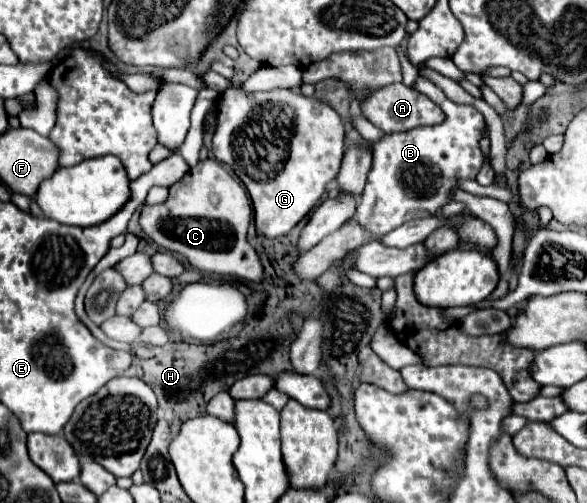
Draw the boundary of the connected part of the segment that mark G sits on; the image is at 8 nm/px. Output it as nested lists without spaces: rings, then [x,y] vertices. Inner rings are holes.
[[[239,87],[225,91],[217,101],[217,129],[213,135],[213,155],[229,165],[245,183],[253,209],[255,227],[265,237],[287,235],[323,197],[327,183],[335,179],[345,151],[345,127],[341,117],[327,103],[303,97],[299,91],[273,89],[265,93],[243,95]],[[253,109],[265,109],[251,119]]]

